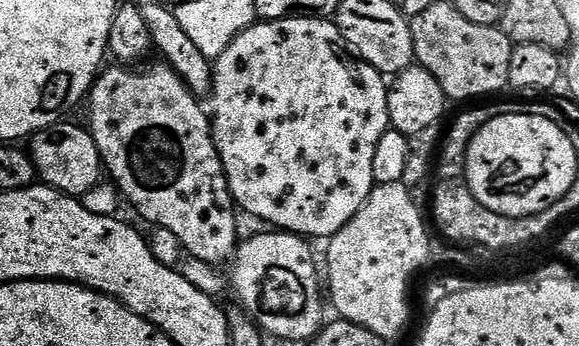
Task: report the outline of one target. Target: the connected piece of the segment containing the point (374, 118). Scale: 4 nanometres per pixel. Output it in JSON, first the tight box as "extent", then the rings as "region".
{"extent":[208,16,391,240],"region":[[[291,16],[255,21],[254,25],[235,36],[218,58],[213,59],[208,91],[210,132],[214,136],[214,147],[218,149],[218,156],[222,161],[226,188],[234,200],[235,207],[243,215],[251,214],[252,217],[267,222],[267,227],[301,235],[307,240],[329,240],[356,216],[376,185],[372,176],[372,156],[376,154],[376,144],[380,136],[384,136],[384,132],[391,129],[386,95],[387,79],[376,68],[372,68],[351,53],[337,25],[328,19],[326,16]]]}

